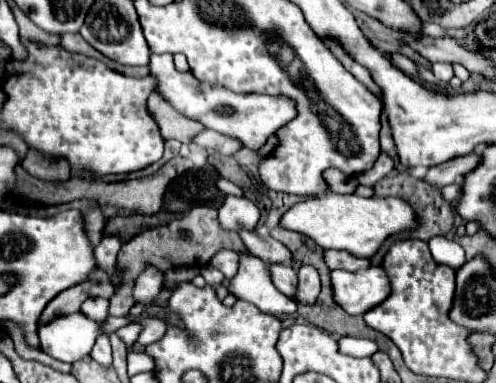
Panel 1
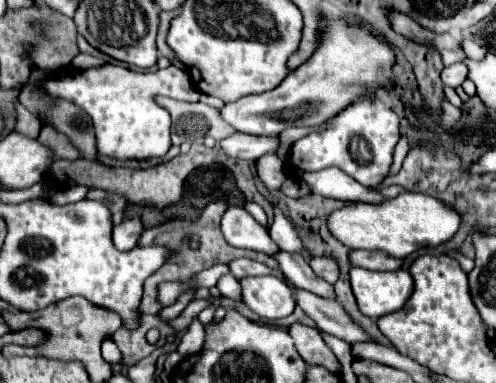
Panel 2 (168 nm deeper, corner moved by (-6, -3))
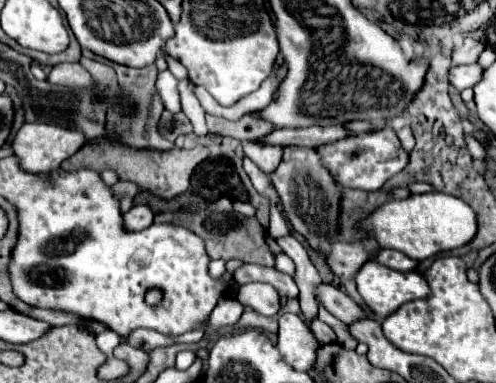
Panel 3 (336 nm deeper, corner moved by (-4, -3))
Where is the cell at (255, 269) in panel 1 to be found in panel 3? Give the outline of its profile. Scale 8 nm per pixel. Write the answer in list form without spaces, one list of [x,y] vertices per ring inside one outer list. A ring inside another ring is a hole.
[[[248,283],[238,289],[236,299],[262,315],[276,315],[280,309],[278,291],[266,283]]]

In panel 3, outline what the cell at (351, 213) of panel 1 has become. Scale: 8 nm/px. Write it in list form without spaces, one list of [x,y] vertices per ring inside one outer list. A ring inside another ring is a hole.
[[[432,191],[424,195],[410,195],[402,201],[388,201],[364,221],[364,229],[368,229],[370,235],[378,239],[380,247],[396,249],[408,257],[422,261],[436,253],[464,247],[474,239],[478,225],[474,209],[466,205],[462,199],[446,195],[442,191]]]

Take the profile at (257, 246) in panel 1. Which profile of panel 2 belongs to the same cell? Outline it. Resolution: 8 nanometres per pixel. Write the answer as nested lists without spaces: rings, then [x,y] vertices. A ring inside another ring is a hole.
[[[278,251],[278,253],[274,253],[272,257],[278,261],[280,271],[284,273],[284,277],[286,277],[294,287],[312,291],[312,293],[322,295],[322,297],[328,297],[328,299],[334,297],[332,285],[328,285],[328,283],[324,283],[320,277],[316,277],[314,271],[310,269],[308,261],[302,259],[302,255],[294,255],[294,253],[288,253],[288,251]]]

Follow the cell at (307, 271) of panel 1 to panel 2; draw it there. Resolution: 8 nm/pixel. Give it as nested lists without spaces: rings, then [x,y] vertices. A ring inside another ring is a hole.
[[[328,257],[312,259],[312,261],[310,261],[310,267],[312,267],[312,271],[314,271],[320,279],[324,279],[326,283],[330,283],[330,285],[336,283],[336,279],[338,279],[338,267],[336,267],[336,263],[334,263],[332,259],[328,259]]]

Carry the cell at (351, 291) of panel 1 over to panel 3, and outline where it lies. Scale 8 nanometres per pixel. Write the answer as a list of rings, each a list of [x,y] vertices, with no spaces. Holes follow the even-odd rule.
[[[370,261],[358,271],[356,285],[366,305],[378,317],[388,317],[404,303],[428,297],[430,287],[422,277],[418,271],[400,273]]]

